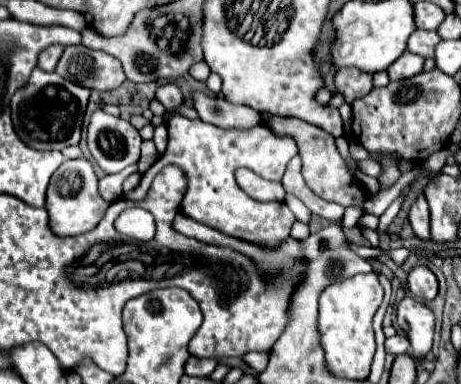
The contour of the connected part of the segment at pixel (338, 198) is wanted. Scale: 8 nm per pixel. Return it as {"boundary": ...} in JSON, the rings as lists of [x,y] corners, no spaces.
{"boundary":[[[272,117],[266,121],[266,127],[270,127],[270,131],[274,131],[276,135],[290,135],[296,143],[298,143],[298,155],[302,159],[302,175],[306,185],[320,195],[326,201],[338,203],[342,207],[348,205],[358,205],[362,207],[364,199],[366,199],[366,189],[362,191],[360,183],[348,173],[344,159],[340,157],[336,145],[334,145],[334,137],[322,129],[318,129],[316,125],[310,125],[306,121],[300,119],[290,119],[286,121],[284,117]]]}

